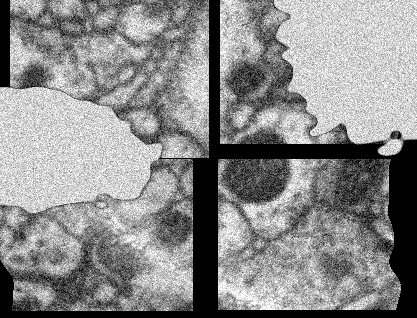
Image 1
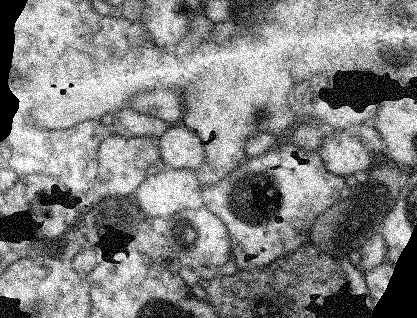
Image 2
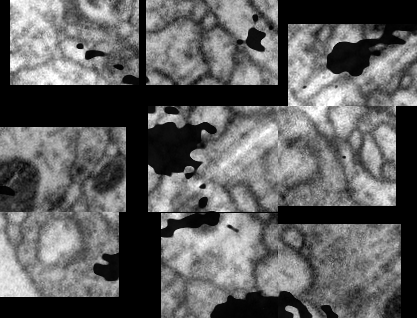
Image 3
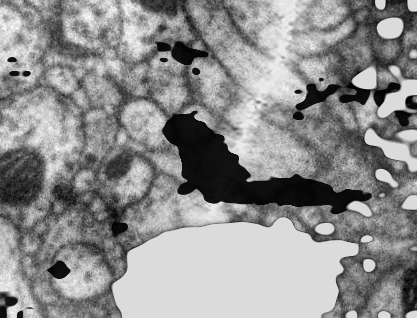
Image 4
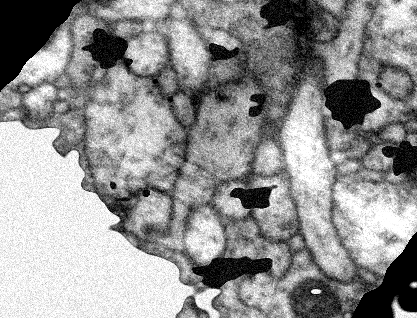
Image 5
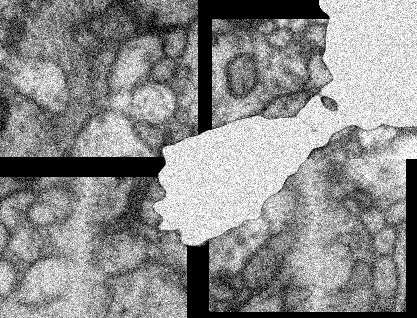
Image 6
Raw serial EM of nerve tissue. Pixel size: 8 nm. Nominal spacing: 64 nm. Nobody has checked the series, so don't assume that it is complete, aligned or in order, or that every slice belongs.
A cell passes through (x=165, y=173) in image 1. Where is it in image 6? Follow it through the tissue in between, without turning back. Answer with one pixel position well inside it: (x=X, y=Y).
(x=40, y=283)

